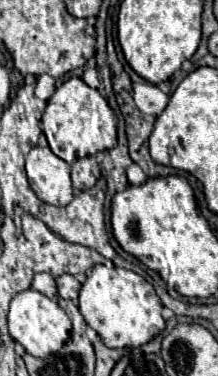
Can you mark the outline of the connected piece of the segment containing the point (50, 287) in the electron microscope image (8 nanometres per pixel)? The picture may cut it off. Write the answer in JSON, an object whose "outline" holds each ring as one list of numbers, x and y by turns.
{"outline":[[38,273,32,281,32,289,34,291,40,291,42,295,46,295,48,299,56,301,58,299,58,291,56,291,56,281,52,275,46,275,46,273]]}

